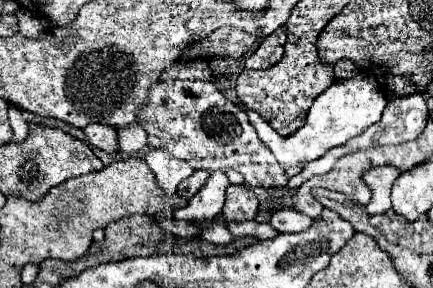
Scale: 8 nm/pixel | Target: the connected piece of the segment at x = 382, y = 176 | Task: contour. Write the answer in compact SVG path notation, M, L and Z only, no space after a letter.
M392 165L372 167L372 169L364 171L362 179L370 187L372 199L374 199L374 209L368 209L370 213L384 213L392 207L390 205L390 187L398 175L400 175L400 171Z

